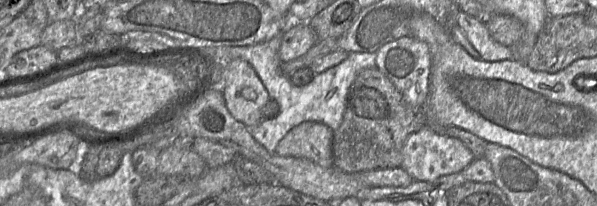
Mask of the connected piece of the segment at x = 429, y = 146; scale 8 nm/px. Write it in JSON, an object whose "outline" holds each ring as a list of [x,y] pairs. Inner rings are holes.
{"outline":[[[424,126],[407,138],[402,149],[403,168],[415,181],[434,181],[437,178],[458,173],[468,167],[475,157],[460,140],[441,135]]]}

